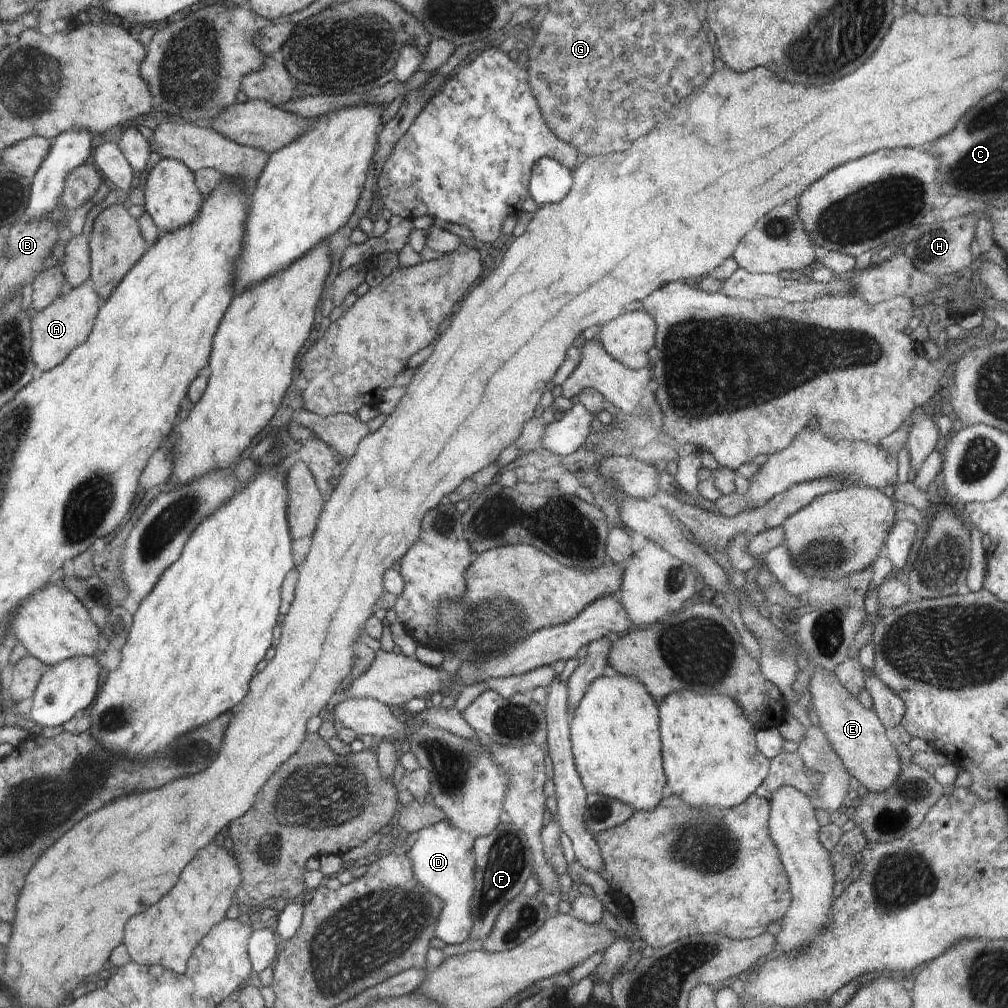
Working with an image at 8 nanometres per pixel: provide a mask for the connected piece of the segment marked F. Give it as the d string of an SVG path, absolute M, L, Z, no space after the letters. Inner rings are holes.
M511 821L501 823L486 837L476 837L475 852L475 887L472 895L472 928L467 940L485 939L490 934L498 913L515 896L522 892L524 882L535 876L533 854L527 836Z

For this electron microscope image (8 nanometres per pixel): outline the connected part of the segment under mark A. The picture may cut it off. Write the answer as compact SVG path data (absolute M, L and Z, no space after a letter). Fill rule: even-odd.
M88 281L80 286L69 288L52 305L35 312L33 318L32 359L41 373L51 371L61 364L77 346L84 344L92 332L96 312L100 308L100 295Z

